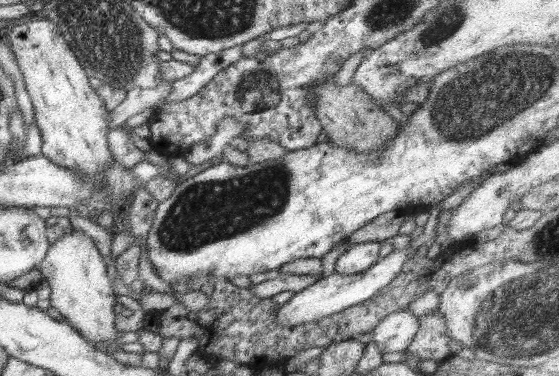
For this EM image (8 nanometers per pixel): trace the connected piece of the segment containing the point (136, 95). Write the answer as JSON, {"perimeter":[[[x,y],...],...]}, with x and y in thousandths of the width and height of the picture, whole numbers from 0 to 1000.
{"perimeter":[[[293,218],[284,223],[281,234],[259,237],[259,234],[238,234],[238,239],[225,242],[225,255],[220,271],[195,301],[195,346],[199,340],[216,340],[216,335],[225,338],[224,324],[249,303],[263,287],[277,287],[283,282],[292,258],[302,253],[306,242],[308,218]]]}

